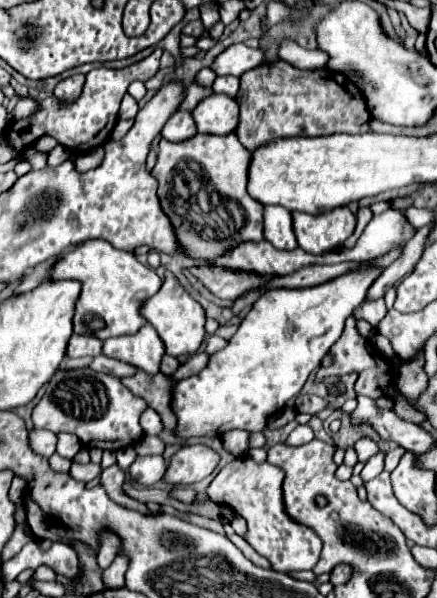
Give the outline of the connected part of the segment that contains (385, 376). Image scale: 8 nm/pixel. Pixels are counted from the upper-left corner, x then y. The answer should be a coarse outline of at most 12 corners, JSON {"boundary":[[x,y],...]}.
{"boundary":[[346,318],[332,344],[334,364],[316,378],[356,372],[356,394],[370,398],[394,390],[390,362]]}

